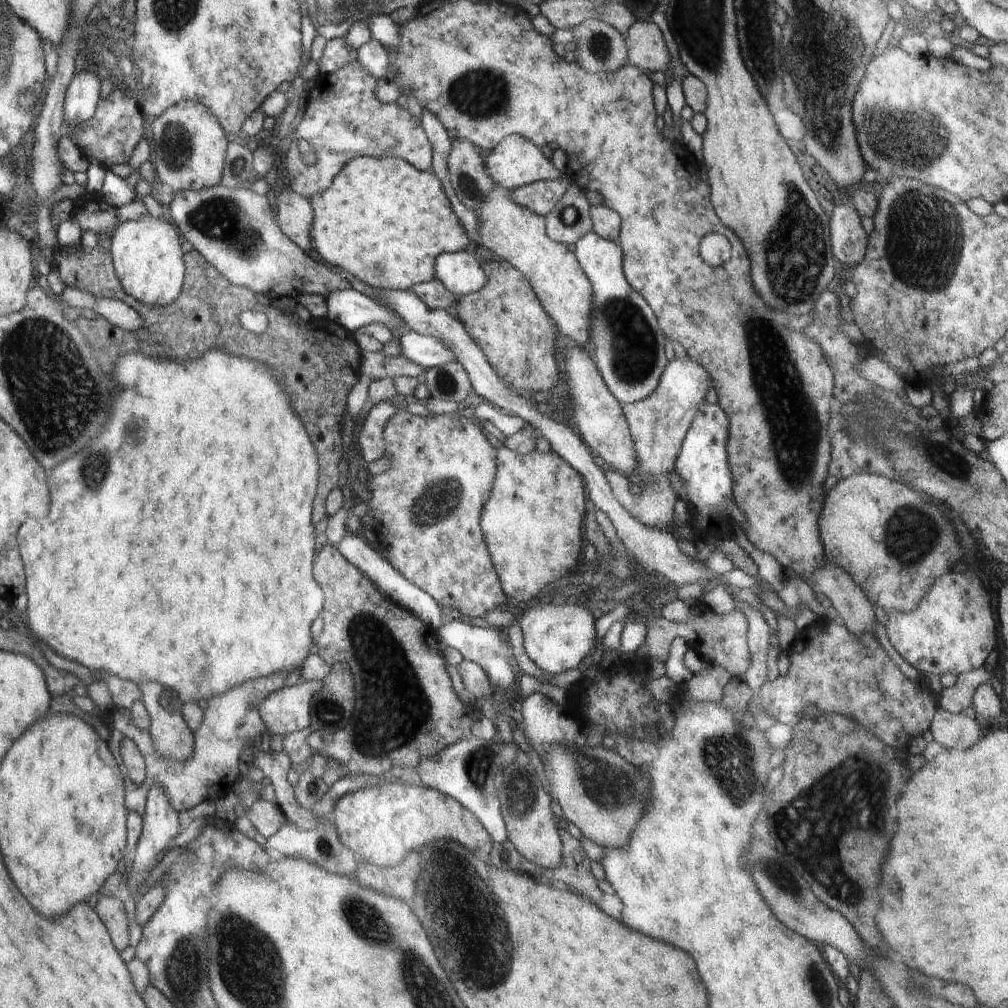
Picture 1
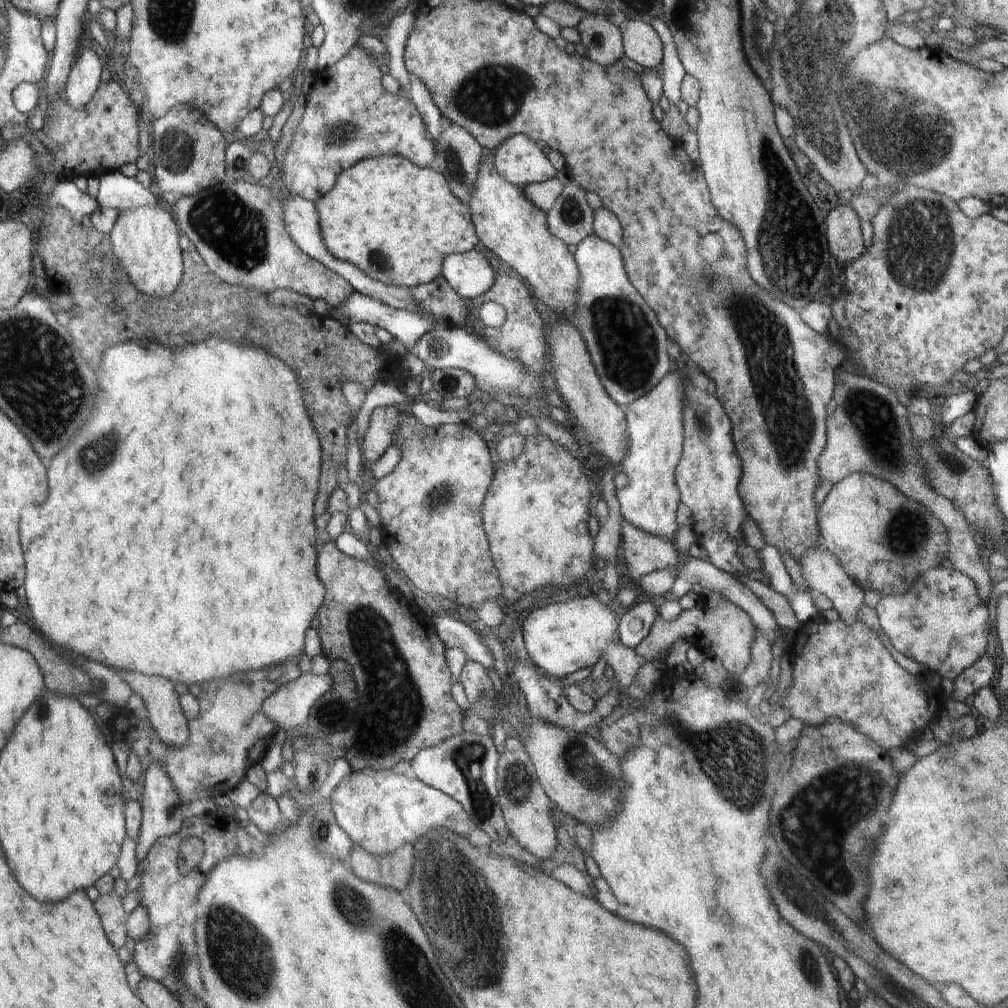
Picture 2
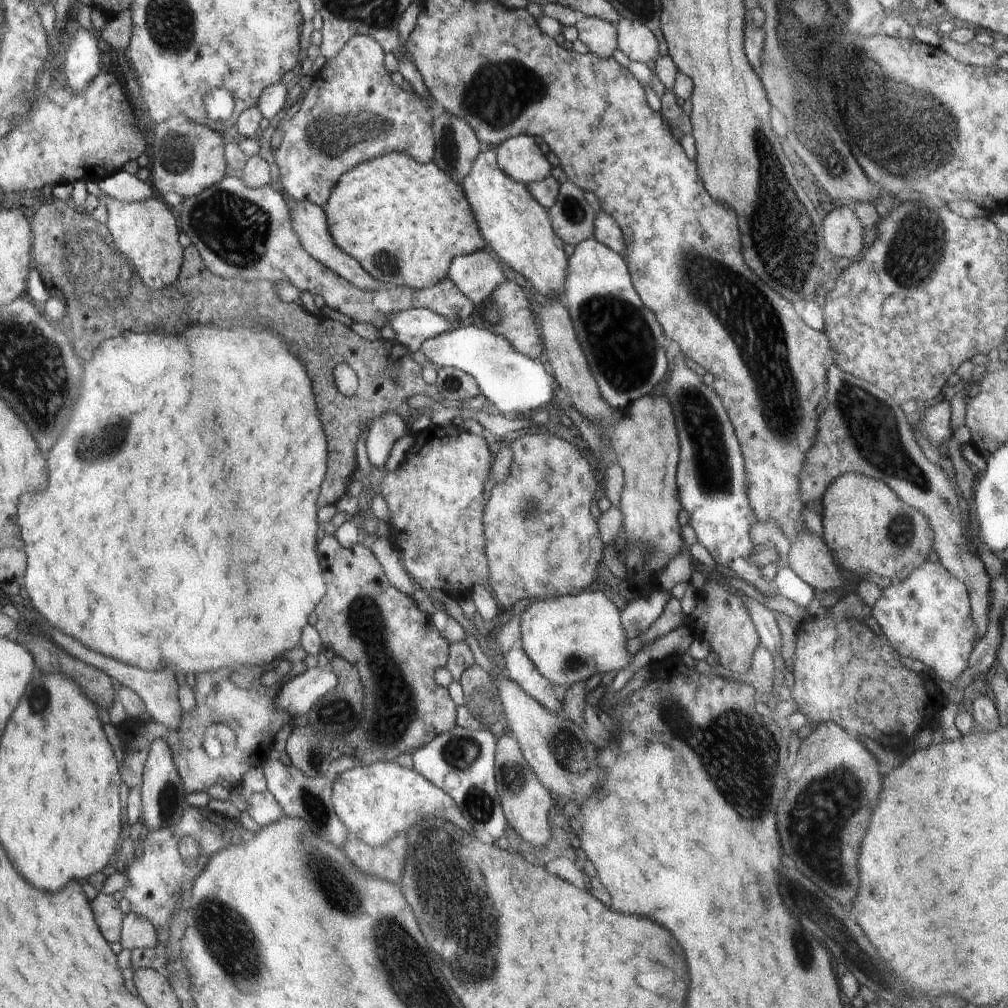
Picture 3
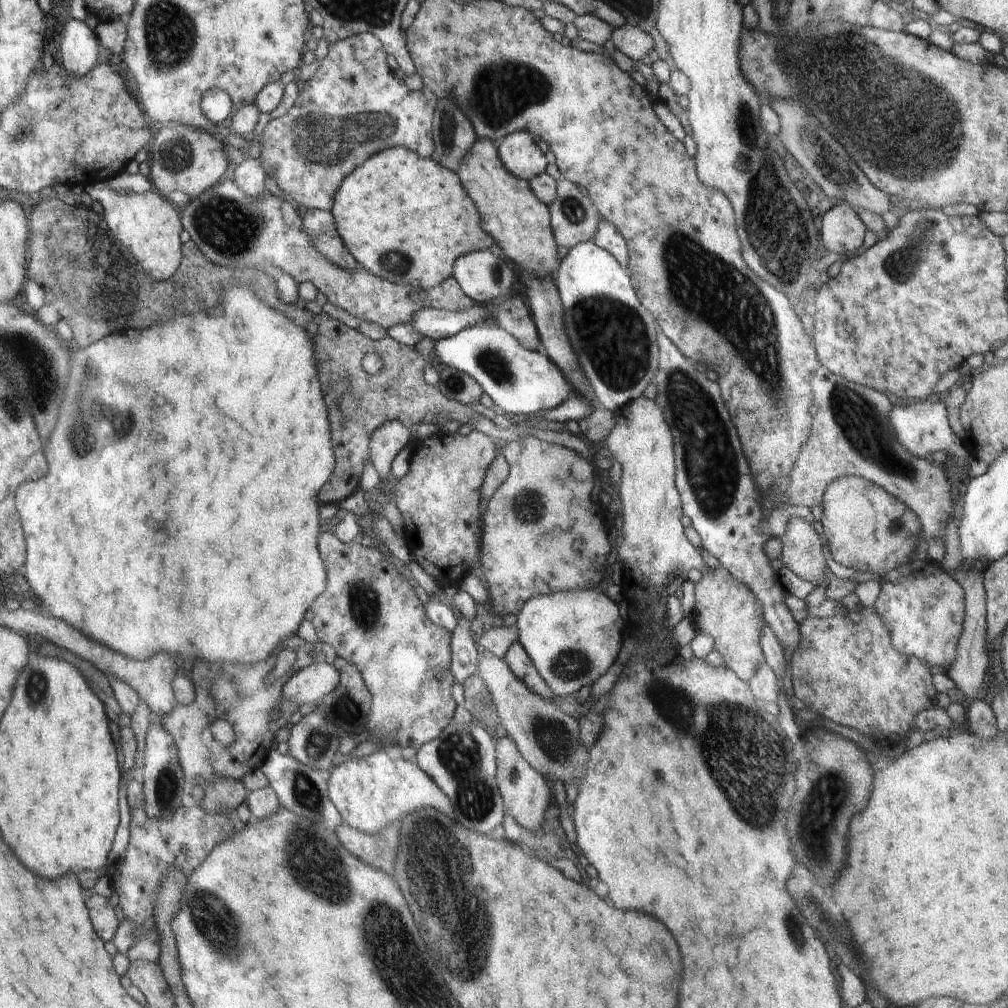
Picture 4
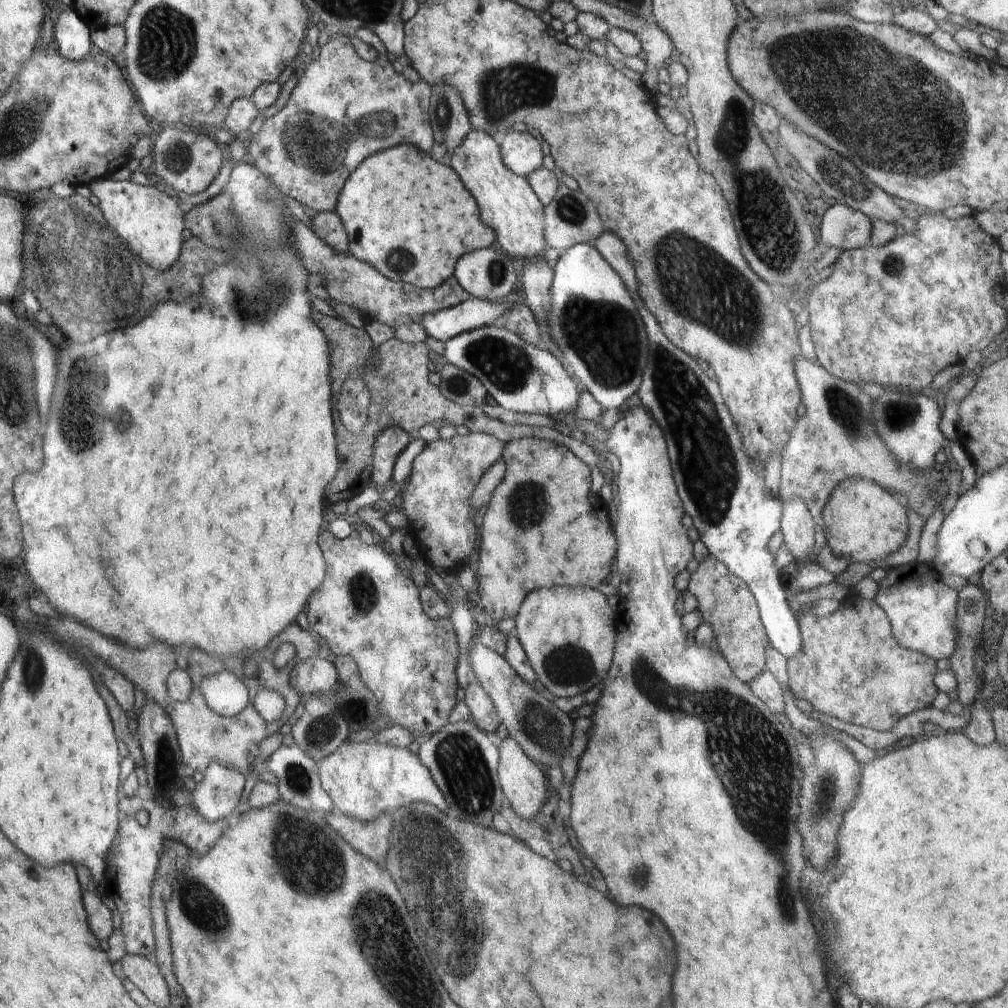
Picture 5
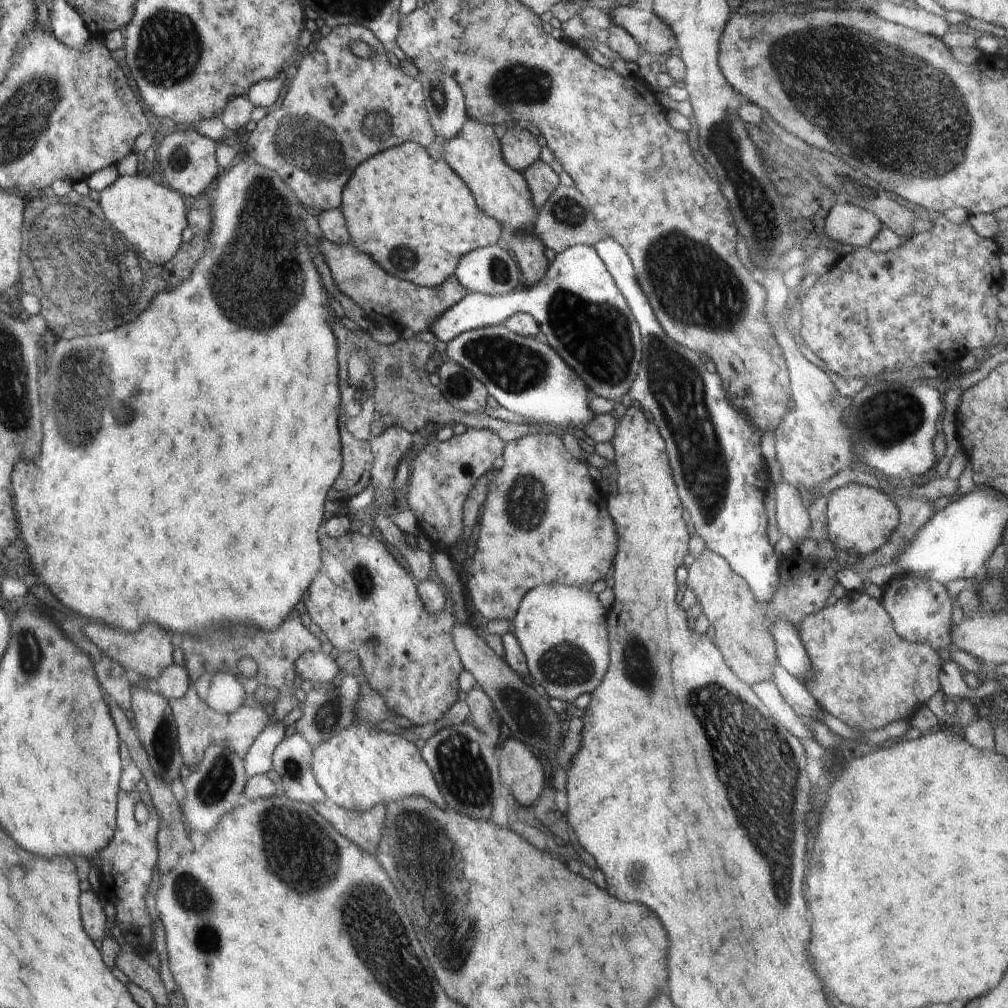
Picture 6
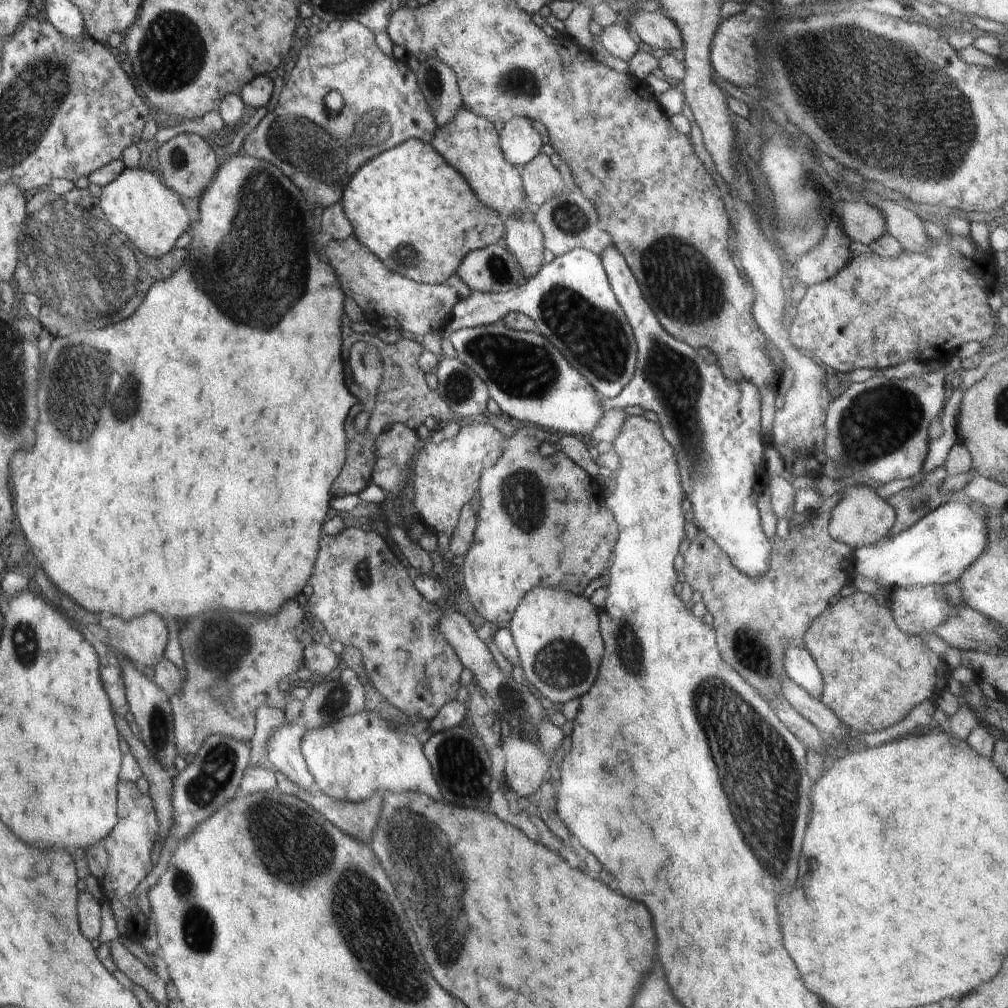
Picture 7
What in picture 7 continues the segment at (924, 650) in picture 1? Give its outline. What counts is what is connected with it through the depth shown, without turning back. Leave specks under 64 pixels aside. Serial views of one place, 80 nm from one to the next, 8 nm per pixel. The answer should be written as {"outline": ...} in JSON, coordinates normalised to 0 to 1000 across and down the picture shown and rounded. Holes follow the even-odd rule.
{"outline":[[[901,581],[882,585],[884,609],[899,629],[919,631],[940,615],[942,599],[933,581]]]}

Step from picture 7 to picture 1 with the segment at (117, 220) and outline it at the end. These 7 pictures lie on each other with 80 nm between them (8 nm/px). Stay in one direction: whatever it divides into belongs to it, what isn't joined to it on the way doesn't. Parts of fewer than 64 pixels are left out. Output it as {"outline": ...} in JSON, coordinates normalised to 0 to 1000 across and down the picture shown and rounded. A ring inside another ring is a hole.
{"outline":[[[153,214],[123,219],[110,235],[109,250],[120,283],[127,292],[145,303],[166,305],[180,294],[183,260],[175,226]]]}

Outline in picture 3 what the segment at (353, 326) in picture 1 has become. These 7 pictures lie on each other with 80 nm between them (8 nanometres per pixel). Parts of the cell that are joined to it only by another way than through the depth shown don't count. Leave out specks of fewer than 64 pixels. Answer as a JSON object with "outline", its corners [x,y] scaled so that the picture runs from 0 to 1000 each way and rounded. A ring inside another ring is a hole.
{"outline":[[[422,306],[393,309],[384,322],[391,327],[393,339],[408,350],[417,346],[422,337],[450,325],[444,316]]]}

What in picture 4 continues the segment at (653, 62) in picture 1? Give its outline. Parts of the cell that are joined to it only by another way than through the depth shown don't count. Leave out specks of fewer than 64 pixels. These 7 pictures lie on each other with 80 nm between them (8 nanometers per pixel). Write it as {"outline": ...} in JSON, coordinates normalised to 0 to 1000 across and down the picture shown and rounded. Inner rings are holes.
{"outline":[[[622,22],[615,28],[608,28],[606,39],[612,50],[628,61],[639,58],[650,46],[643,33]]]}

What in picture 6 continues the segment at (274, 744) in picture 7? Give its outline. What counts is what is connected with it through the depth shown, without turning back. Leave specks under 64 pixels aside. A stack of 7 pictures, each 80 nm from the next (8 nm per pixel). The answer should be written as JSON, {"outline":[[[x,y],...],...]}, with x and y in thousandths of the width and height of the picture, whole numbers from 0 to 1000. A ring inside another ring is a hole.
{"outline":[[[293,726],[282,731],[270,749],[271,763],[278,768],[282,791],[310,799],[325,795],[321,785],[312,772],[310,762],[310,743],[300,728]]]}

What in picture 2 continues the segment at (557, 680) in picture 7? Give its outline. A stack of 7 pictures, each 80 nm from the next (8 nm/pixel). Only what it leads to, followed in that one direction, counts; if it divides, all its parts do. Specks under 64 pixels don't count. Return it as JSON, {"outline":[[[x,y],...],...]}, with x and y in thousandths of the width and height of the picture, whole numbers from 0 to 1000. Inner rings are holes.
{"outline":[[[595,589],[592,593],[564,594],[559,598],[549,598],[545,601],[534,603],[527,608],[519,619],[520,639],[524,651],[529,655],[530,659],[537,663],[538,667],[552,674],[558,674],[560,671],[563,671],[563,669],[567,669],[576,663],[591,659],[595,655],[595,651],[600,649],[602,659],[607,662],[615,681],[619,683],[628,681],[633,664],[641,656],[629,644],[619,641],[616,637],[609,637],[612,632],[612,619],[611,611],[603,605],[602,593],[598,589]]]}

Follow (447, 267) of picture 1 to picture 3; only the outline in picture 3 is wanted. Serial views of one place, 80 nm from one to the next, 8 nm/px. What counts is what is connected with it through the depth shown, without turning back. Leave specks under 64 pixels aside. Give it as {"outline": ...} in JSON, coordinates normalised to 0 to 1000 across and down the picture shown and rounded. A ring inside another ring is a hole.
{"outline":[[[480,248],[452,254],[444,268],[442,275],[472,304],[502,278],[496,262]]]}

